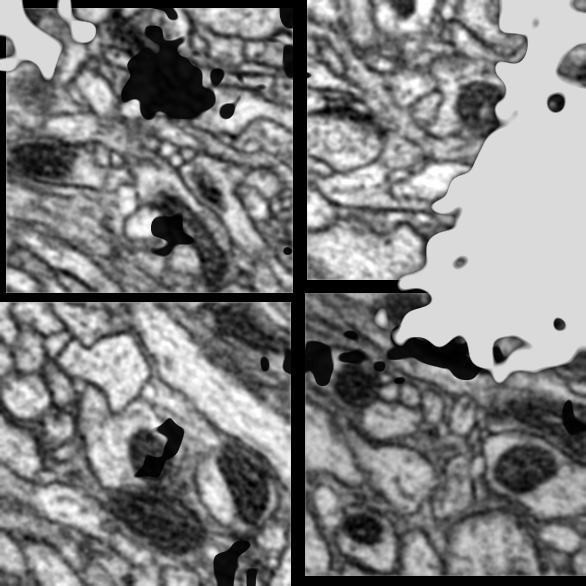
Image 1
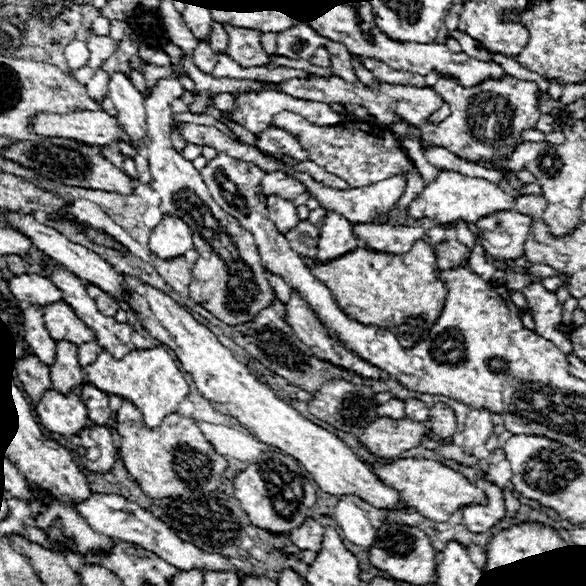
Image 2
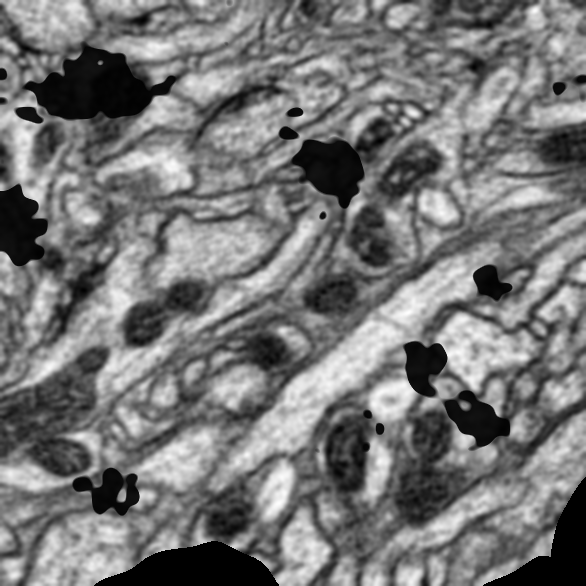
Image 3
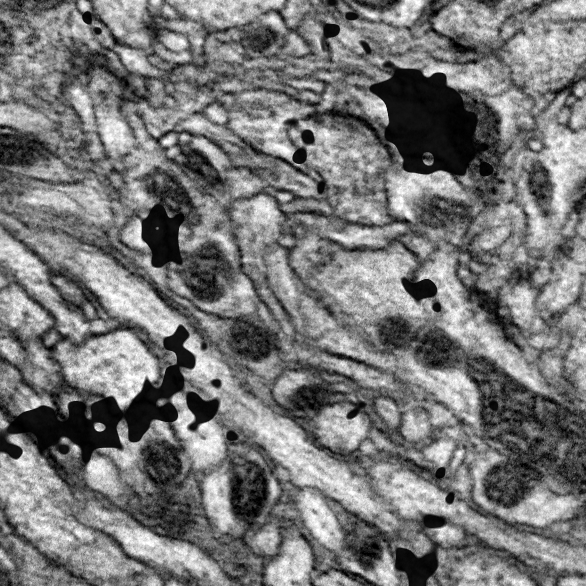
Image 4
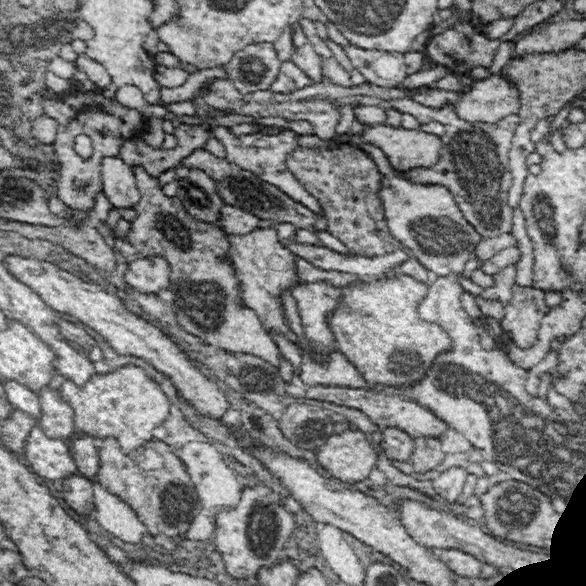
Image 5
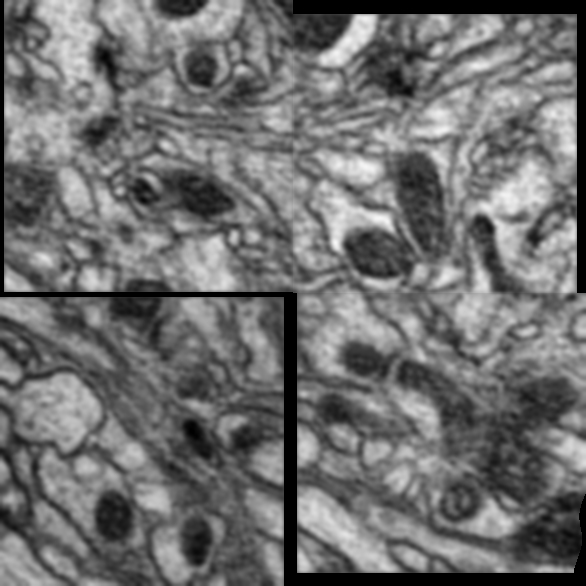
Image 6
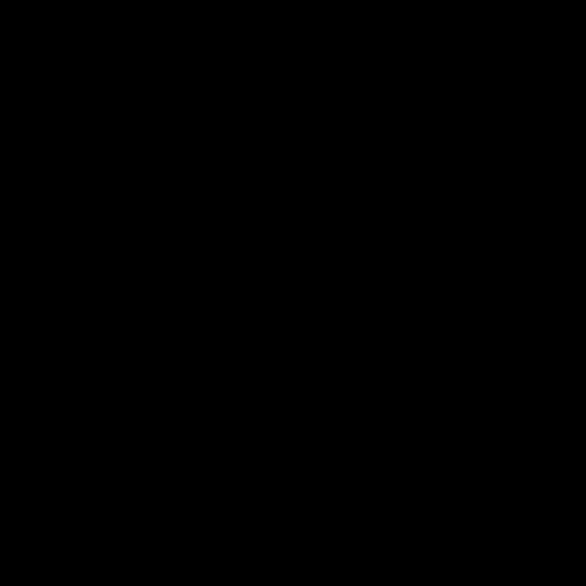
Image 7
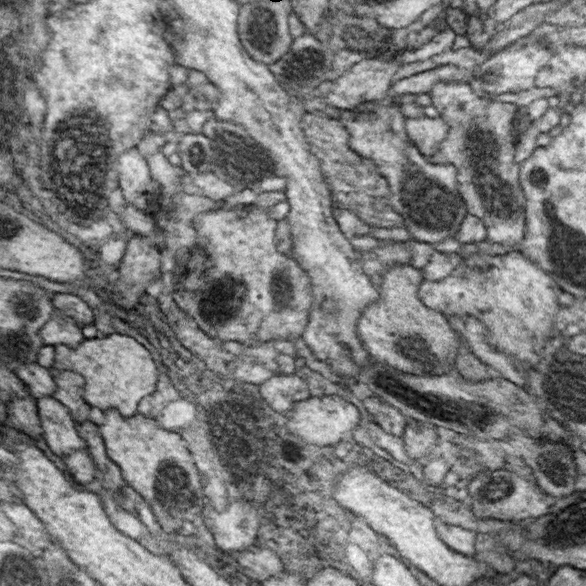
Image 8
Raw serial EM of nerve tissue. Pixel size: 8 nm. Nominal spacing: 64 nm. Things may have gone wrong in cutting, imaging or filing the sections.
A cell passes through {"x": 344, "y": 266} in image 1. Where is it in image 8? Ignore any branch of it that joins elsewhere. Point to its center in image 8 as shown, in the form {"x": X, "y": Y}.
{"x": 401, "y": 332}

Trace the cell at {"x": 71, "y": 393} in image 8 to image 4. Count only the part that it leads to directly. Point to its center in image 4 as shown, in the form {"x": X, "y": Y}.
{"x": 40, "y": 371}

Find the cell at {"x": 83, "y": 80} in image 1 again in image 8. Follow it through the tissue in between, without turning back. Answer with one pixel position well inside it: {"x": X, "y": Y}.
{"x": 135, "y": 175}

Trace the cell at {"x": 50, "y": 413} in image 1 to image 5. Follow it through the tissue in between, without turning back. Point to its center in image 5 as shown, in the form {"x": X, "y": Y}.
{"x": 77, "y": 490}

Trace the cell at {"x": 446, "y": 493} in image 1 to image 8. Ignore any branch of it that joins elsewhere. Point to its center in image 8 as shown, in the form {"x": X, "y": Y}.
{"x": 459, "y": 539}

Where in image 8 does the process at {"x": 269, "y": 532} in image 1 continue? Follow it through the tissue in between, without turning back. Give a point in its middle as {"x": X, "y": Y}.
{"x": 260, "y": 564}

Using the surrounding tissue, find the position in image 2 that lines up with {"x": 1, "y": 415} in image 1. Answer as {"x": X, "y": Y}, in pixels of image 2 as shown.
{"x": 37, "y": 428}

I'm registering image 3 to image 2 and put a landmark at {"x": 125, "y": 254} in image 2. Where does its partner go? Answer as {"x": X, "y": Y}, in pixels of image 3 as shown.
{"x": 487, "y": 230}

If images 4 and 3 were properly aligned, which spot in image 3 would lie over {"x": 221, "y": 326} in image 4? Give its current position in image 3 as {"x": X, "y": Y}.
{"x": 365, "y": 288}

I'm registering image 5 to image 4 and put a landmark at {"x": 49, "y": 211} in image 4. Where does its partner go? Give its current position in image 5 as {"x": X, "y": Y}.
{"x": 51, "y": 252}

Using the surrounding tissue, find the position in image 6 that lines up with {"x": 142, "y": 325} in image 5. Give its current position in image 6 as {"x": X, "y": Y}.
{"x": 79, "y": 329}

